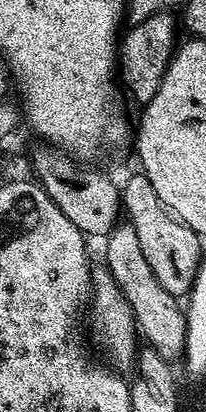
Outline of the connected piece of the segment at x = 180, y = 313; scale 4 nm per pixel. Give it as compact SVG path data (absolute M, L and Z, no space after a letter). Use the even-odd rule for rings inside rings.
M119 223L105 238L107 244L106 272L111 274L115 285L123 294L127 308L137 320L138 330L148 337L150 348L156 349L168 363L174 357L182 358L187 348L187 315L184 306L153 275L153 267L145 255L141 255L141 243L137 243L137 231L129 223ZM180 305L180 306L179 306Z

